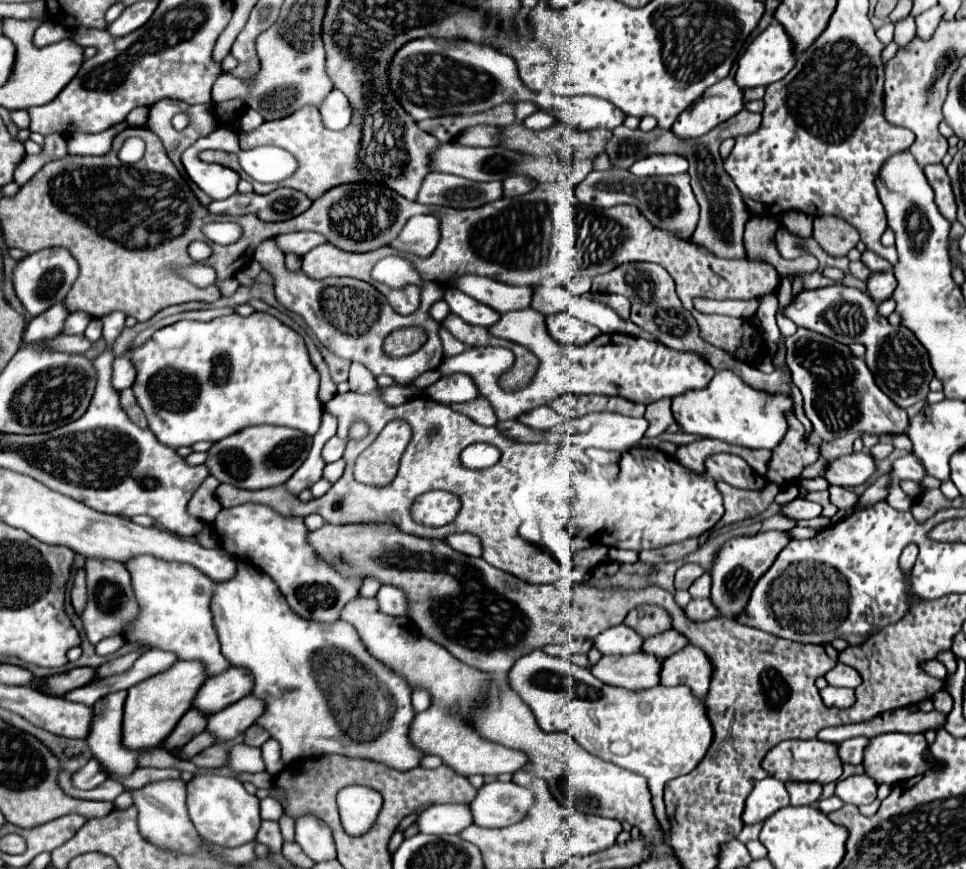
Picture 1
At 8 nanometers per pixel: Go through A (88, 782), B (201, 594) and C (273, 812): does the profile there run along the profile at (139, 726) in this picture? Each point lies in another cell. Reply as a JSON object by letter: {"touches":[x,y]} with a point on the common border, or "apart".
{"A":"apart","B":{"touches":[198,660]},"C":"apart"}

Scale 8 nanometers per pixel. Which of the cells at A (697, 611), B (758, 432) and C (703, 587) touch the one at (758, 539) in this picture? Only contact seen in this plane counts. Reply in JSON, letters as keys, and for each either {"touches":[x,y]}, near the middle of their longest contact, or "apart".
{"A":{"touches":[715,605]},"B":"apart","C":{"touches":[711,583]}}

